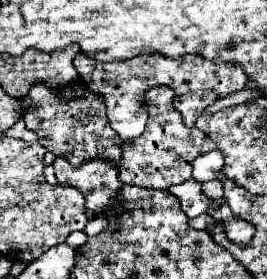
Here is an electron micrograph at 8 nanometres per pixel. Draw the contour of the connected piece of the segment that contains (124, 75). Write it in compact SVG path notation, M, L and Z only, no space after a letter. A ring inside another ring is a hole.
M79 53L73 61L75 69L79 71L79 77L89 85L93 93L99 93L107 105L107 117L111 121L111 127L117 131L117 135L123 141L139 137L145 129L148 112L143 101L145 91L151 87L167 85L177 95L191 93L191 91L207 91L215 89L219 93L219 99L227 97L229 93L245 89L247 77L239 65L233 63L213 63L203 57L181 57L181 59L167 59L161 55L143 55L133 57L131 61L111 61L111 63L99 63L85 53Z

